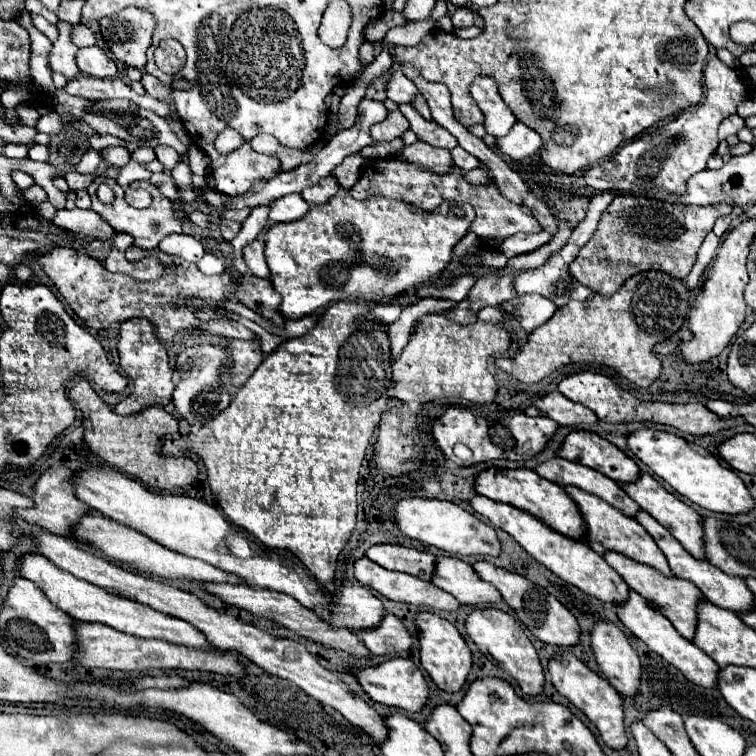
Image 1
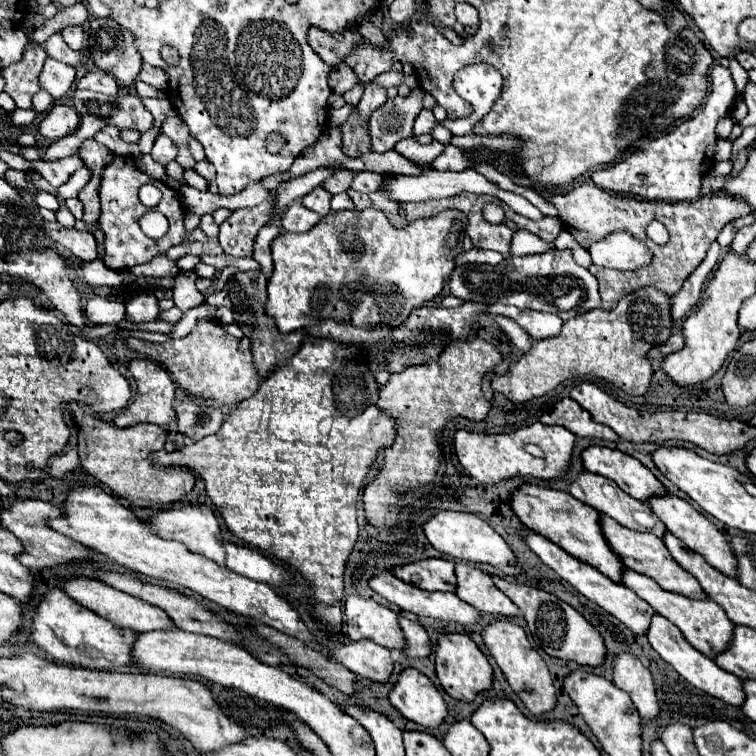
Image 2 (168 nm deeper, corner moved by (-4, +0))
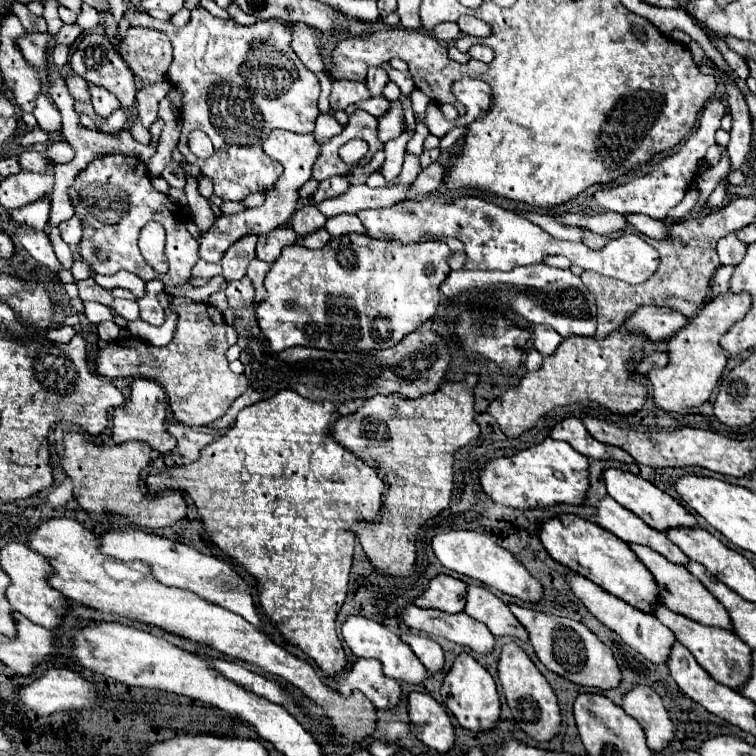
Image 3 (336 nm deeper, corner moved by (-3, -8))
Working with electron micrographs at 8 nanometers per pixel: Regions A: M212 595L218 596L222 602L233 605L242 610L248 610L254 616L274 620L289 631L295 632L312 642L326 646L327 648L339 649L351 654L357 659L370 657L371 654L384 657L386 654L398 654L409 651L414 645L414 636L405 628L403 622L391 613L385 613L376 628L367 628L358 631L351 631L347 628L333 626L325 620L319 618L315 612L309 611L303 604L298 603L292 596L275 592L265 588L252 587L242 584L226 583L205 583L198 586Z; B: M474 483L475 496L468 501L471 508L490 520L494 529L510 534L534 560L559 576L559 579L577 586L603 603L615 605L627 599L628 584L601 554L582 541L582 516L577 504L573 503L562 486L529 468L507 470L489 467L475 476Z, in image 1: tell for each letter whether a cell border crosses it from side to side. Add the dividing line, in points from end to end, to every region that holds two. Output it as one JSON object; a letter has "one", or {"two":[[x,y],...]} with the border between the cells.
{"A":{"two":[[355,631],[354,634],[371,653]]},"B":{"two":[[475,493],[515,505],[532,513],[560,533],[581,539]]}}

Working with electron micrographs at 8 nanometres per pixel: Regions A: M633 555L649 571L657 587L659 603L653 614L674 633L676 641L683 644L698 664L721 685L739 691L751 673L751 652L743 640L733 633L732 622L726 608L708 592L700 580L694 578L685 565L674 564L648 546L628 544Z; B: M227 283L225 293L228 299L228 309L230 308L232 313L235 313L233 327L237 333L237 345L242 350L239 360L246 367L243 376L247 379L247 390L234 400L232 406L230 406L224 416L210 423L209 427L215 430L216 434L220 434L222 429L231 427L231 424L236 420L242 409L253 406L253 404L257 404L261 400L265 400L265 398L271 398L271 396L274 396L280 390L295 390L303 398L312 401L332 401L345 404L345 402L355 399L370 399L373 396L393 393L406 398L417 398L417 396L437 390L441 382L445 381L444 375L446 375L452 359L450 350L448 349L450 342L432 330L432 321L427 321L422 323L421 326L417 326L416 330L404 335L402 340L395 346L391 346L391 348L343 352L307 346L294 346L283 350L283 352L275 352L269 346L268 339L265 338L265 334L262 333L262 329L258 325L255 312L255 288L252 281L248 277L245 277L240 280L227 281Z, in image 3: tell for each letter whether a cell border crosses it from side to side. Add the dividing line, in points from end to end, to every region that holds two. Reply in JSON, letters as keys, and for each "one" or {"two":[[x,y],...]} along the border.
{"A":{"two":[[659,603],[663,603],[670,609],[692,617],[706,625],[723,627],[732,631]]},"B":"one"}

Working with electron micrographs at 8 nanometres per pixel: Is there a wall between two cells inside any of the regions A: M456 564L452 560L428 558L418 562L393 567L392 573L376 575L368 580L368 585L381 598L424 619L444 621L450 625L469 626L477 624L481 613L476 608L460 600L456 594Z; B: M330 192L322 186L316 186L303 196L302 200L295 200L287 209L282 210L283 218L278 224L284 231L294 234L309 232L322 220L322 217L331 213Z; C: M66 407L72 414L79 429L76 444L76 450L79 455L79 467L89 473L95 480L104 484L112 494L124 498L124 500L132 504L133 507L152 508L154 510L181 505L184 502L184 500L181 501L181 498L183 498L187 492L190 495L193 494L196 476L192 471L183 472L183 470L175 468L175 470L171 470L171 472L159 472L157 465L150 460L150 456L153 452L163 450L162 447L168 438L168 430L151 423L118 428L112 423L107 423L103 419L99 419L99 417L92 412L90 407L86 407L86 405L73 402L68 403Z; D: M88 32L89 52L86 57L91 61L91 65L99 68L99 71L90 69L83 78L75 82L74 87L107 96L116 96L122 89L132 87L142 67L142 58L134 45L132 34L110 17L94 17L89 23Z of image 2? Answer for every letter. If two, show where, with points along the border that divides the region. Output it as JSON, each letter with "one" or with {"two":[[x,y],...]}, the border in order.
{"A":{"two":[[392,573],[404,582],[428,591],[440,590],[453,593]]},"B":{"two":[[299,201],[308,209],[322,216]]},"C":"one","D":{"two":[[99,71],[110,74],[120,90]]}}

